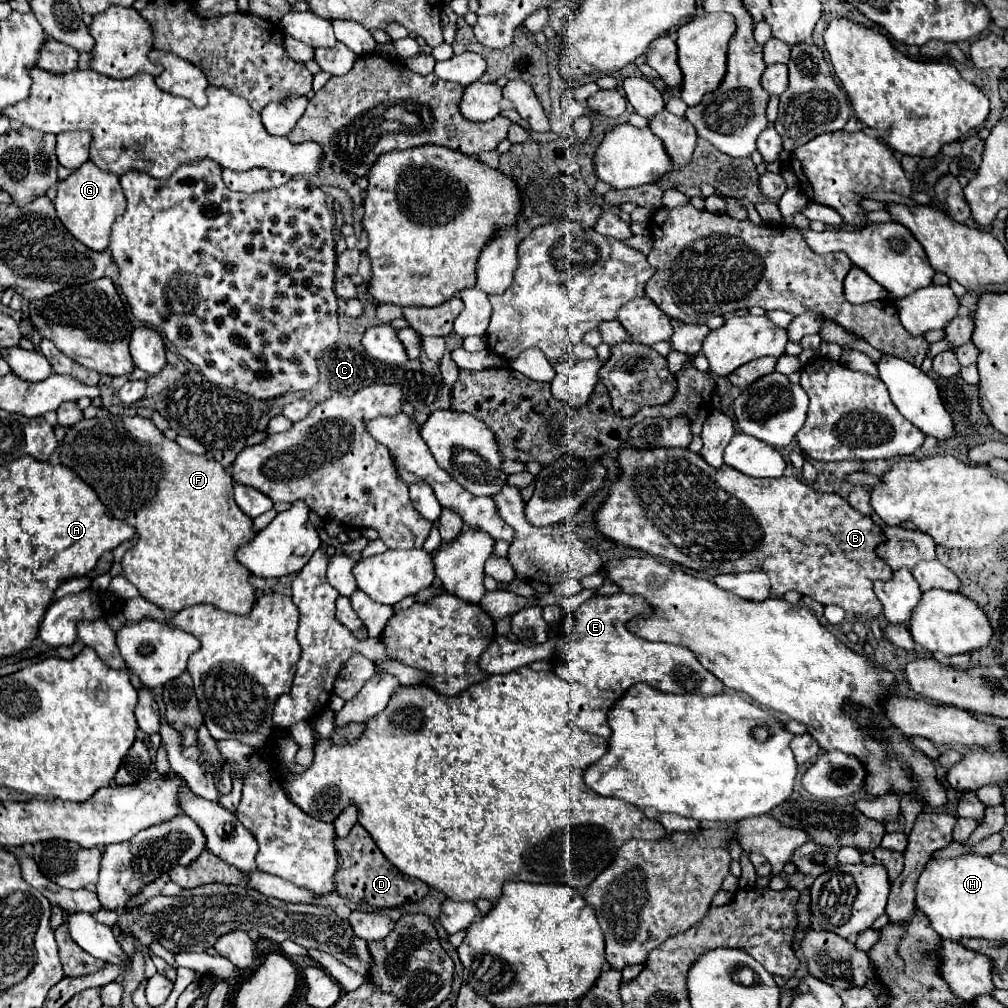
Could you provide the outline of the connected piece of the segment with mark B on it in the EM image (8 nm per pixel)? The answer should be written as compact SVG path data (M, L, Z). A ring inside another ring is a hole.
M656 447L656 449L620 449L620 455L618 455L618 465L620 465L620 475L618 479L610 485L610 491L608 491L608 497L606 501L598 507L598 511L594 513L594 525L596 525L596 531L616 543L616 545L626 545L626 547L632 547L632 549L638 549L638 551L644 551L644 553L650 553L650 555L656 555L656 557L662 557L662 559L668 559L668 561L676 561L678 565L682 567L688 567L688 569L694 569L694 571L700 571L700 573L706 573L710 577L716 577L716 575L722 575L722 573L742 573L742 571L750 571L750 569L756 569L756 567L764 567L770 575L770 581L772 581L772 595L774 597L782 597L786 591L798 591L800 595L808 595L812 597L814 601L822 603L822 605L838 605L842 607L844 611L848 613L854 613L854 615L864 615L864 617L878 617L882 613L882 607L880 607L880 601L876 599L874 595L874 589L872 589L872 581L876 579L890 579L892 575L892 569L888 567L888 563L884 563L884 559L880 559L874 551L876 551L876 545L880 543L882 535L880 535L880 527L866 515L854 511L846 499L842 499L838 493L820 493L808 485L804 485L802 481L798 481L796 477L780 477L780 479L752 479L748 475L740 475L740 471L732 471L732 467L728 465L722 465L722 467L712 467L708 465L698 453L692 453L690 449L678 449L678 447L672 447L672 449L666 449L666 447Z

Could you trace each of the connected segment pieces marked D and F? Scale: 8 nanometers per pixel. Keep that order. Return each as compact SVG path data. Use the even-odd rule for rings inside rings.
M354 825L350 835L336 839L336 851L340 867L336 871L336 891L352 897L352 901L366 901L372 907L398 907L410 901L418 901L428 893L428 885L400 873L376 847L372 837L362 825Z
M102 413L102 415L94 417L94 419L82 419L82 421L78 421L76 425L72 425L72 427L68 429L66 437L62 439L62 443L58 445L58 455L60 455L60 463L62 463L64 467L72 469L86 485L90 485L90 487L96 491L96 495L100 497L100 501L112 511L114 517L124 519L126 523L130 523L130 517L134 517L134 527L136 527L136 533L138 533L138 543L136 543L132 549L128 549L128 551L124 553L124 557L122 557L122 575L140 591L140 595L142 595L146 601L158 605L158 607L164 609L164 611L174 611L174 613L182 611L184 607L196 605L196 603L210 603L210 605L214 605L214 607L220 607L222 611L238 613L238 615L248 615L248 613L250 613L250 609L252 609L252 605L254 605L254 601L256 601L256 595L254 595L252 585L248 583L248 575L250 575L250 573L246 571L246 567L244 567L240 561L236 561L234 553L236 553L236 549L240 547L240 543L244 545L244 543L248 543L248 541L254 537L252 519L248 519L248 517L238 509L238 505L236 505L236 501L234 501L234 495L232 495L232 477L230 477L230 473L228 473L218 461L208 459L208 457L204 457L204 455L194 455L194 453L184 451L176 441L166 439L166 437L156 429L156 425L154 425L150 419L144 419L144 417L138 417L138 415L128 417L128 415L110 415L110 413Z

